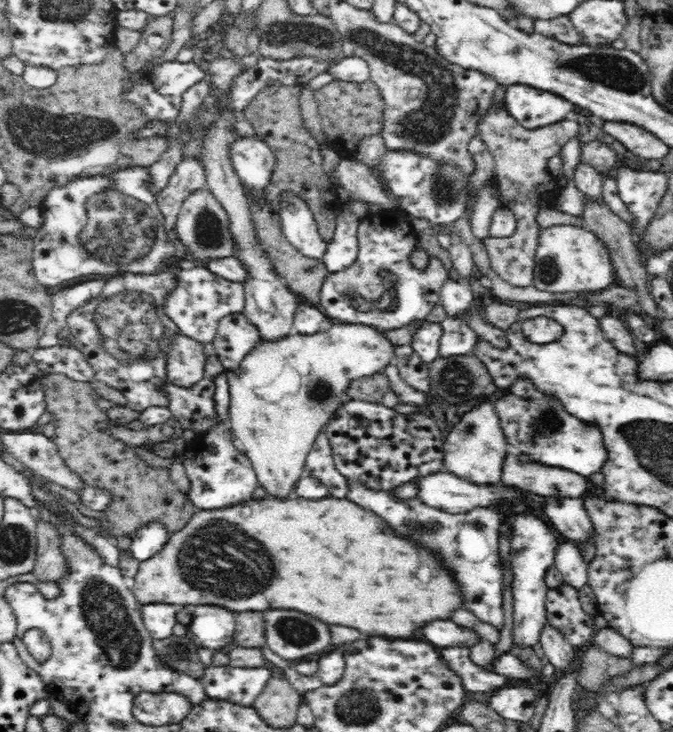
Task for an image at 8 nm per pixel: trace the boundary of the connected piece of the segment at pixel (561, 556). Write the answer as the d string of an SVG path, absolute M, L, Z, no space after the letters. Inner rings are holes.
M567 542L558 548L554 565L562 573L563 579L578 590L587 582L587 566L578 546Z

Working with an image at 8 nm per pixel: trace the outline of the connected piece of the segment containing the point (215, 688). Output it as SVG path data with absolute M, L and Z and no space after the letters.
M210 666L205 667L205 674L199 680L209 698L252 707L274 670L264 667Z

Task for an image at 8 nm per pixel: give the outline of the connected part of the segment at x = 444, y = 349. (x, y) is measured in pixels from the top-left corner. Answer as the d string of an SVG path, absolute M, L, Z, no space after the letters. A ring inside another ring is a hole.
M465 314L447 316L442 322L443 334L439 344L439 356L472 355L479 338L468 326Z

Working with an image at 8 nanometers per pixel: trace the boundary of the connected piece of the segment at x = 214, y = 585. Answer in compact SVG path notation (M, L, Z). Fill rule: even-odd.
M268 496L263 499L252 498L245 504L232 505L231 508L196 510L186 526L171 535L161 552L149 560L139 562L135 578L131 581L131 587L141 605L164 603L188 608L191 605L216 604L216 606L226 606L230 610L236 610L236 613L244 612L244 610L288 608L288 610L300 610L304 614L310 614L326 624L350 626L350 628L356 628L356 630L372 634L372 636L392 636L396 639L410 638L426 622L446 620L446 618L450 618L450 614L454 610L464 606L458 582L450 576L450 572L442 566L442 562L430 550L418 546L416 542L412 542L408 538L398 536L392 528L382 524L382 520L378 520L378 516L374 516L374 512L364 510L346 498L333 497L320 500L304 500L301 497L296 500L278 500L278 498Z

